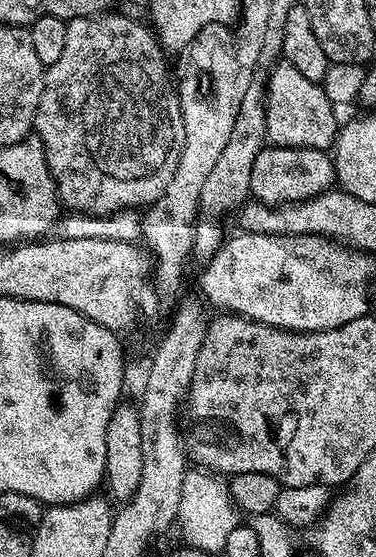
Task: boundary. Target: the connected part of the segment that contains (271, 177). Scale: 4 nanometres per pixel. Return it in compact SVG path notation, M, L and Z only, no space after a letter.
M267 144L261 152L257 152L257 160L253 160L253 176L249 176L250 197L267 206L282 206L288 202L316 198L332 189L336 182L335 163L328 151Z

